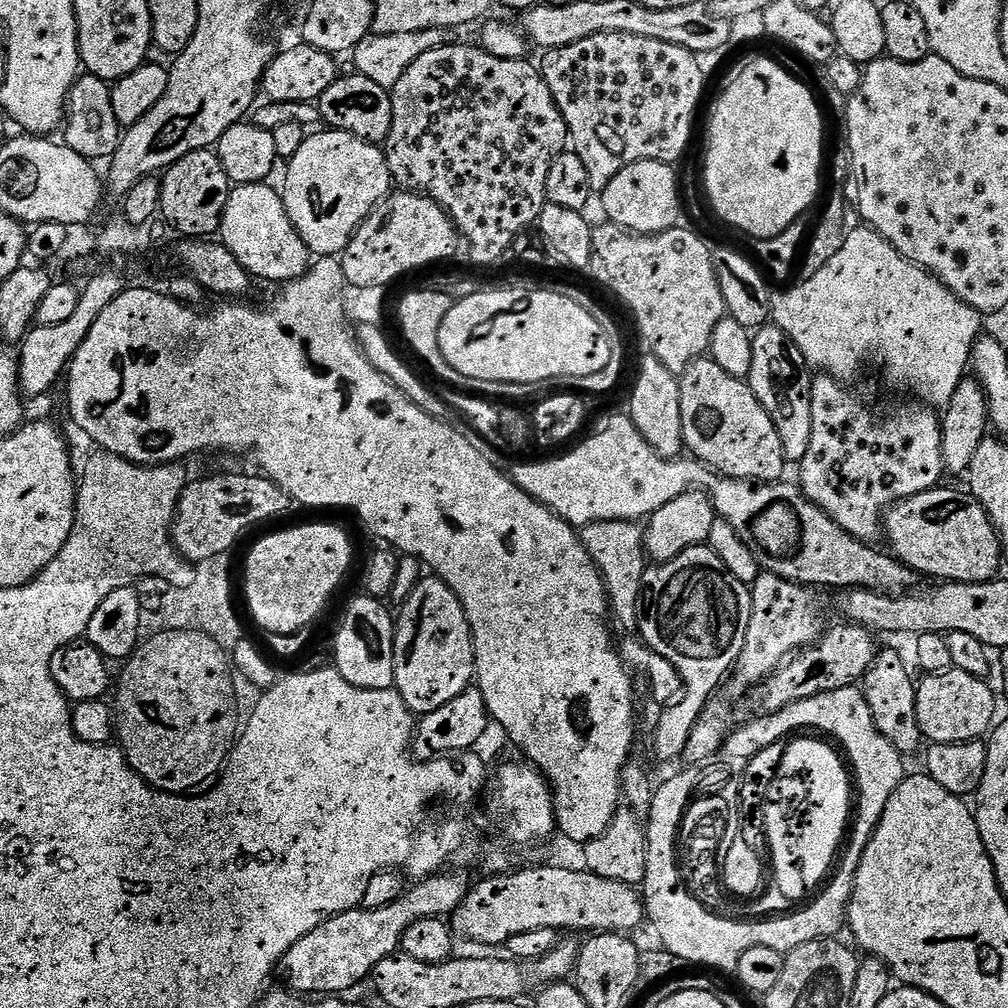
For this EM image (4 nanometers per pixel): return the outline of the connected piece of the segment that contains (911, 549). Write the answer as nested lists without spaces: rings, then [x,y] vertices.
[[[937,486],[931,488],[929,492],[923,492],[917,496],[912,496],[908,500],[905,500],[899,504],[892,505],[888,509],[883,521],[882,528],[886,533],[886,540],[888,536],[887,547],[890,549],[891,555],[895,556],[897,560],[904,561],[907,568],[913,568],[917,574],[921,577],[924,576],[937,576],[935,579],[940,582],[951,582],[954,584],[984,584],[988,580],[997,579],[998,573],[996,572],[1000,568],[1000,562],[1002,562],[1001,544],[1000,539],[996,535],[995,526],[992,524],[991,518],[988,516],[986,509],[980,505],[979,501],[975,499],[967,491],[955,492],[952,488],[944,488],[945,486]]]

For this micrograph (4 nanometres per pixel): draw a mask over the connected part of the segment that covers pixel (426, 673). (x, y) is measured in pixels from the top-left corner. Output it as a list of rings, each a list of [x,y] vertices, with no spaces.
[[[435,574],[421,579],[399,612],[394,646],[394,687],[402,694],[402,702],[406,702],[408,709],[421,717],[438,710],[438,706],[446,706],[446,702],[458,698],[458,694],[473,683],[476,655],[472,631],[462,602]]]

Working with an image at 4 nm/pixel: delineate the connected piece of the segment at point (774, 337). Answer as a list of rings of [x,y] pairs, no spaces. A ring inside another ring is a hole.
[[[769,322],[763,328],[755,329],[752,345],[754,362],[750,364],[747,382],[758,402],[762,402],[766,414],[770,414],[774,430],[778,430],[778,438],[782,438],[785,461],[792,466],[799,465],[800,460],[806,458],[806,450],[810,450],[813,369],[808,367],[806,358],[802,358],[802,350],[798,350],[792,339],[774,323]]]

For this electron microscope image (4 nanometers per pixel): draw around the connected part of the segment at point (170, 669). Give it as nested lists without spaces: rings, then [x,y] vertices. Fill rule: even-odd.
[[[160,630],[157,636],[150,640],[145,639],[137,647],[136,651],[128,658],[124,669],[118,672],[118,679],[114,684],[114,696],[116,692],[116,704],[114,703],[114,736],[118,741],[128,765],[153,788],[159,792],[174,792],[177,794],[188,794],[199,784],[207,785],[213,778],[219,777],[223,767],[228,762],[228,754],[232,750],[232,745],[238,739],[238,724],[236,728],[236,684],[234,679],[234,669],[230,663],[229,653],[214,638],[210,638],[201,632],[194,630]]]

